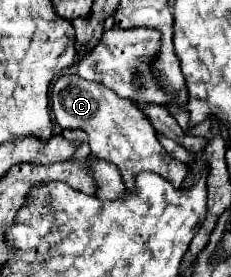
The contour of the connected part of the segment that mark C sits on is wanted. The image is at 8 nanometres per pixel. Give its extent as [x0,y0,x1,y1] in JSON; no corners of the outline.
[51,75,189,187]

